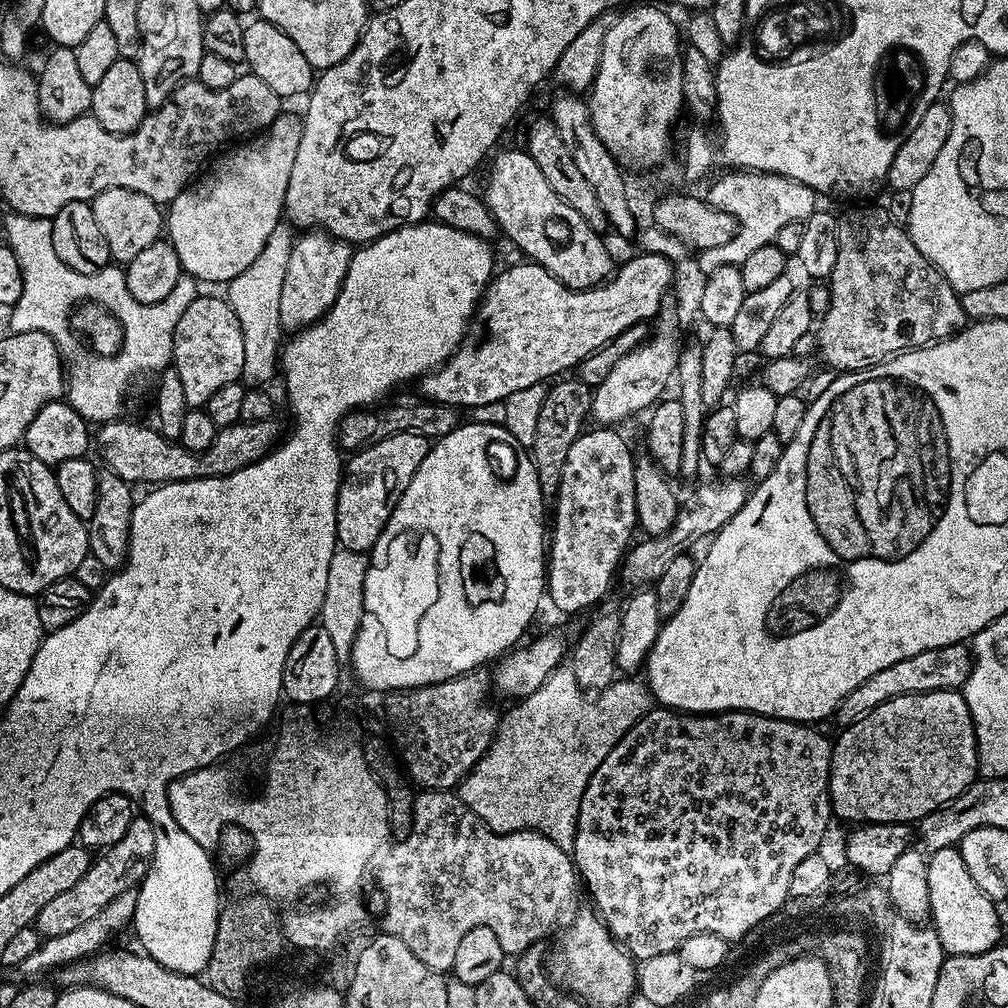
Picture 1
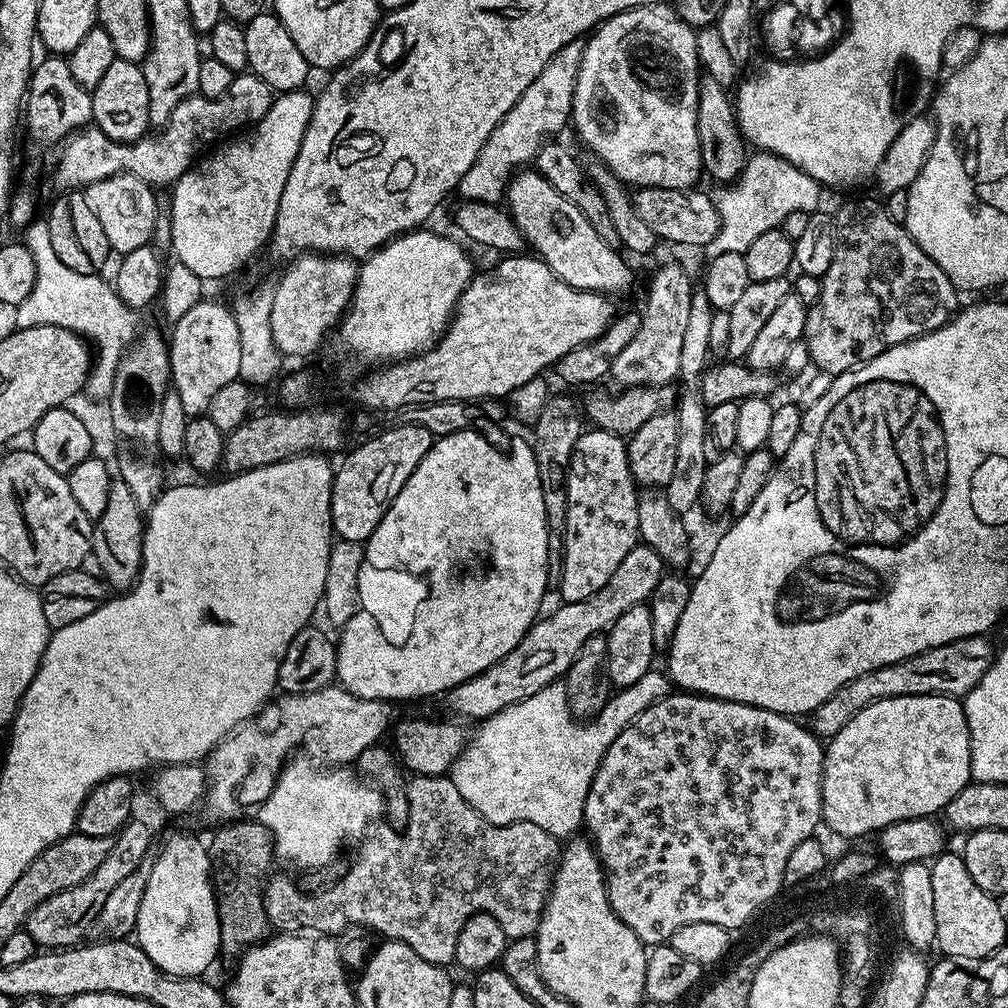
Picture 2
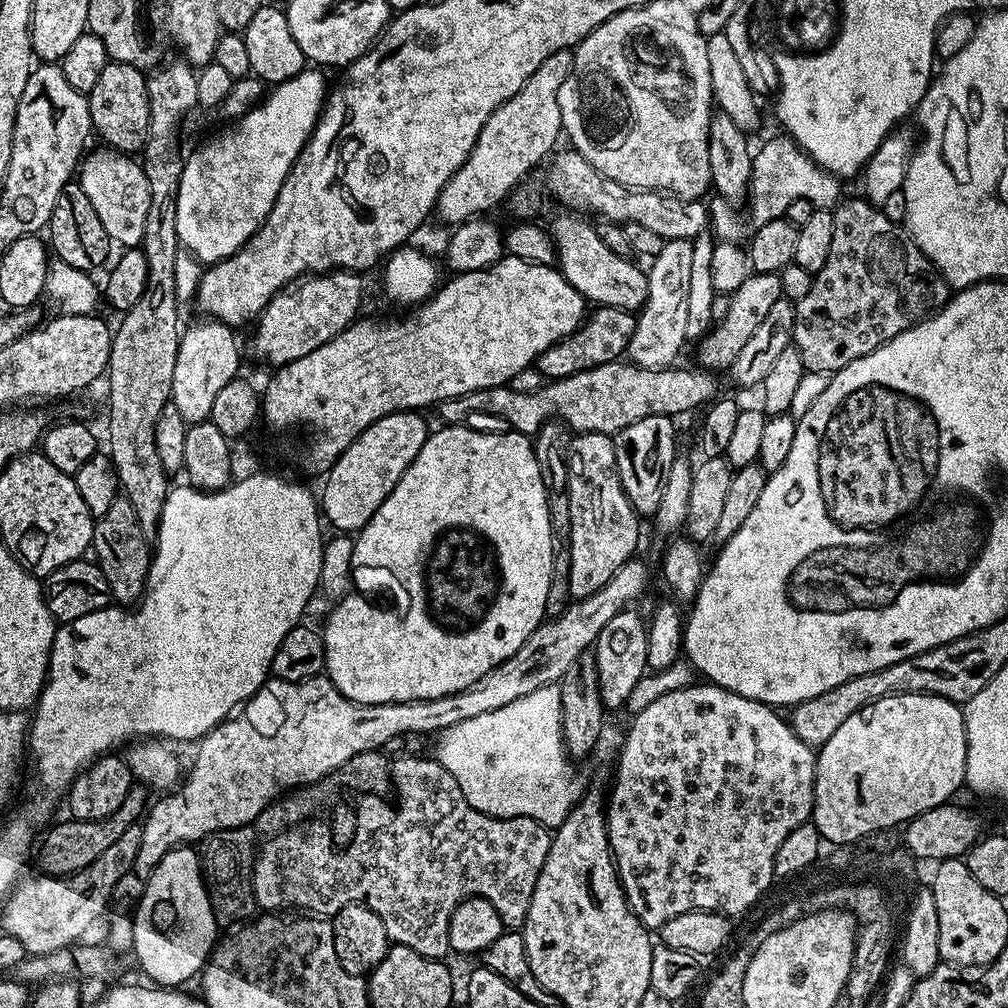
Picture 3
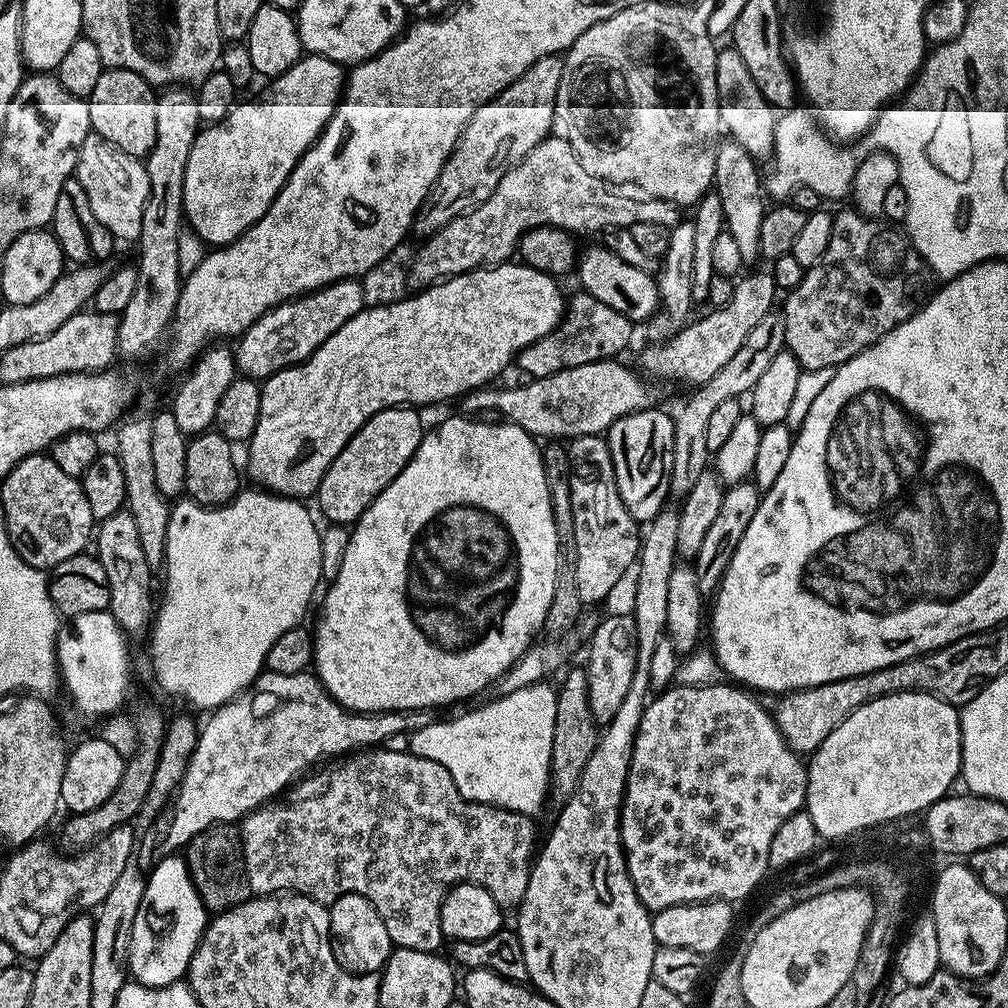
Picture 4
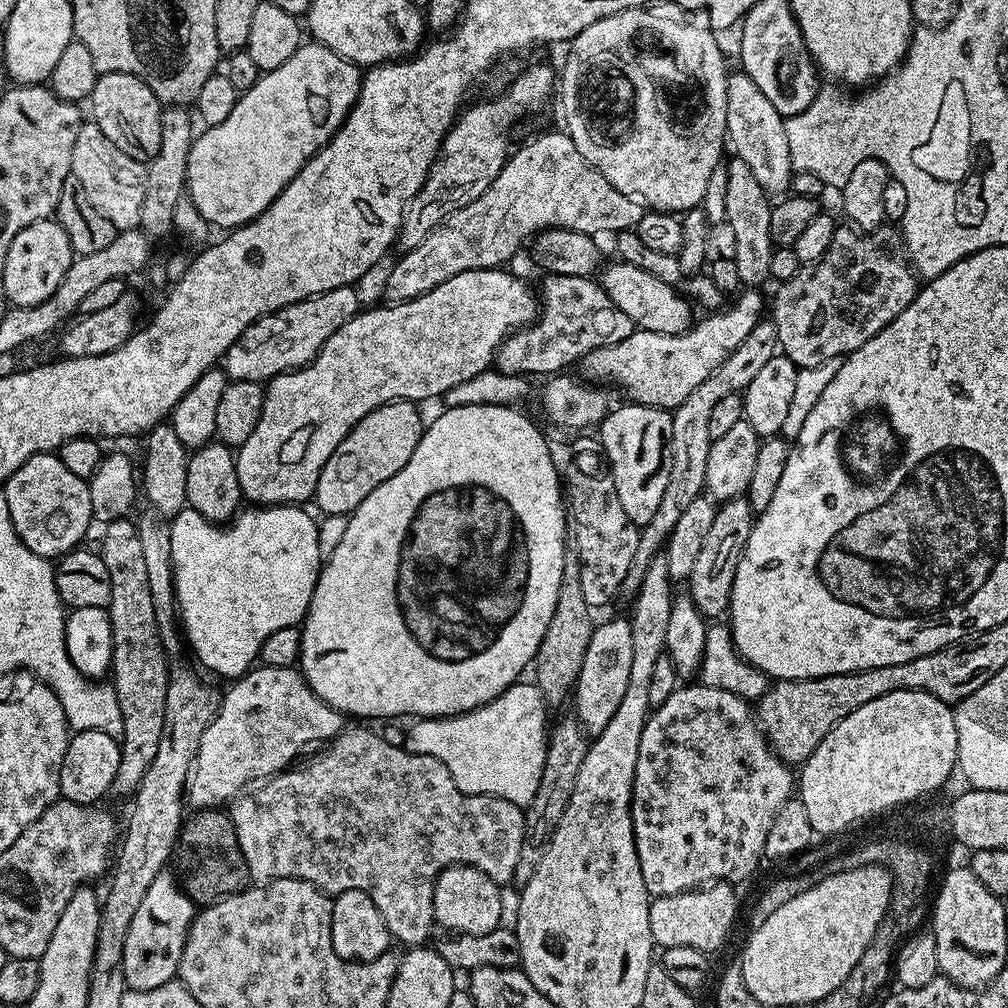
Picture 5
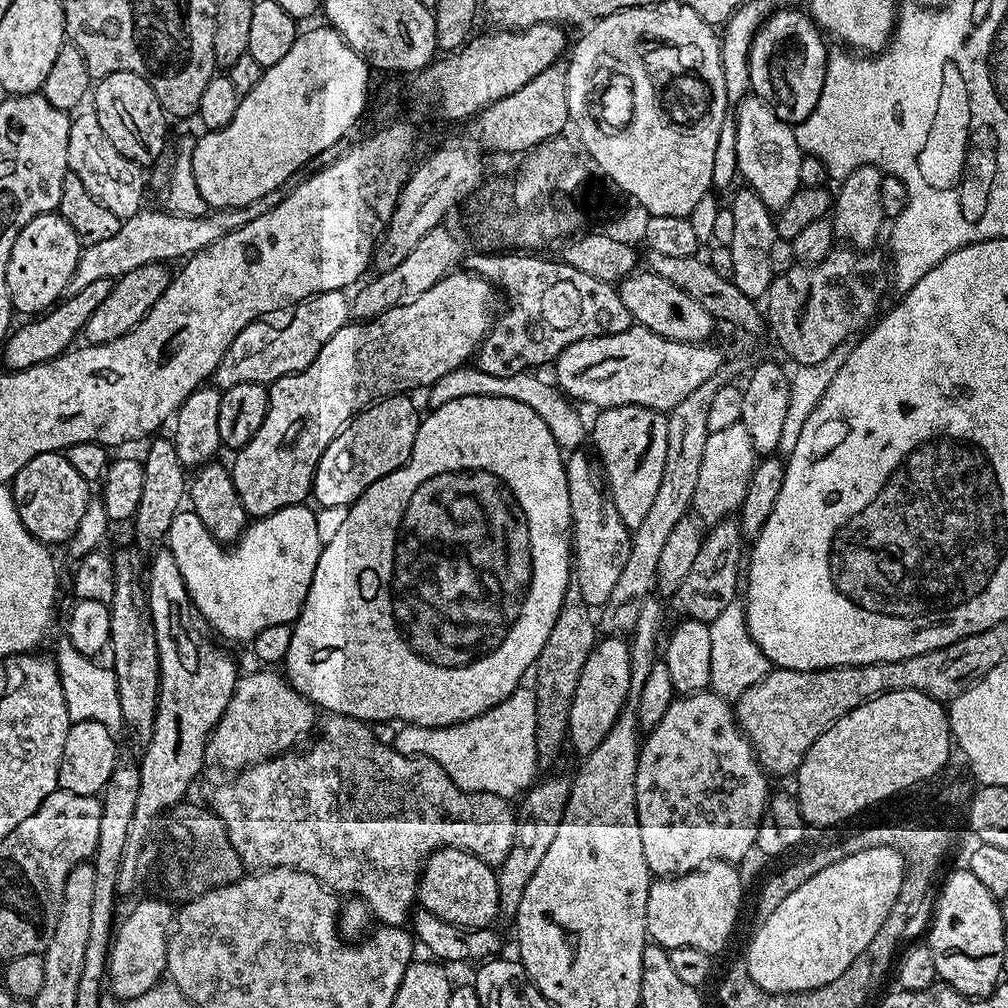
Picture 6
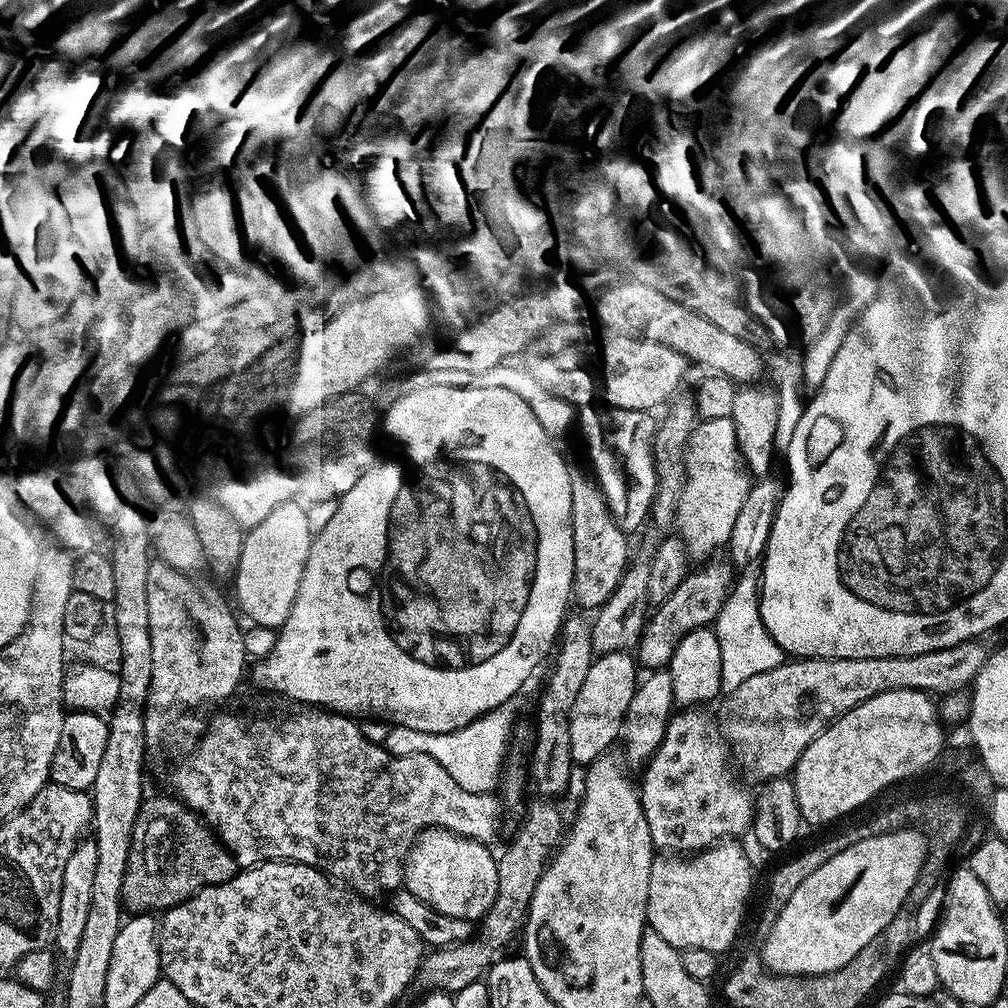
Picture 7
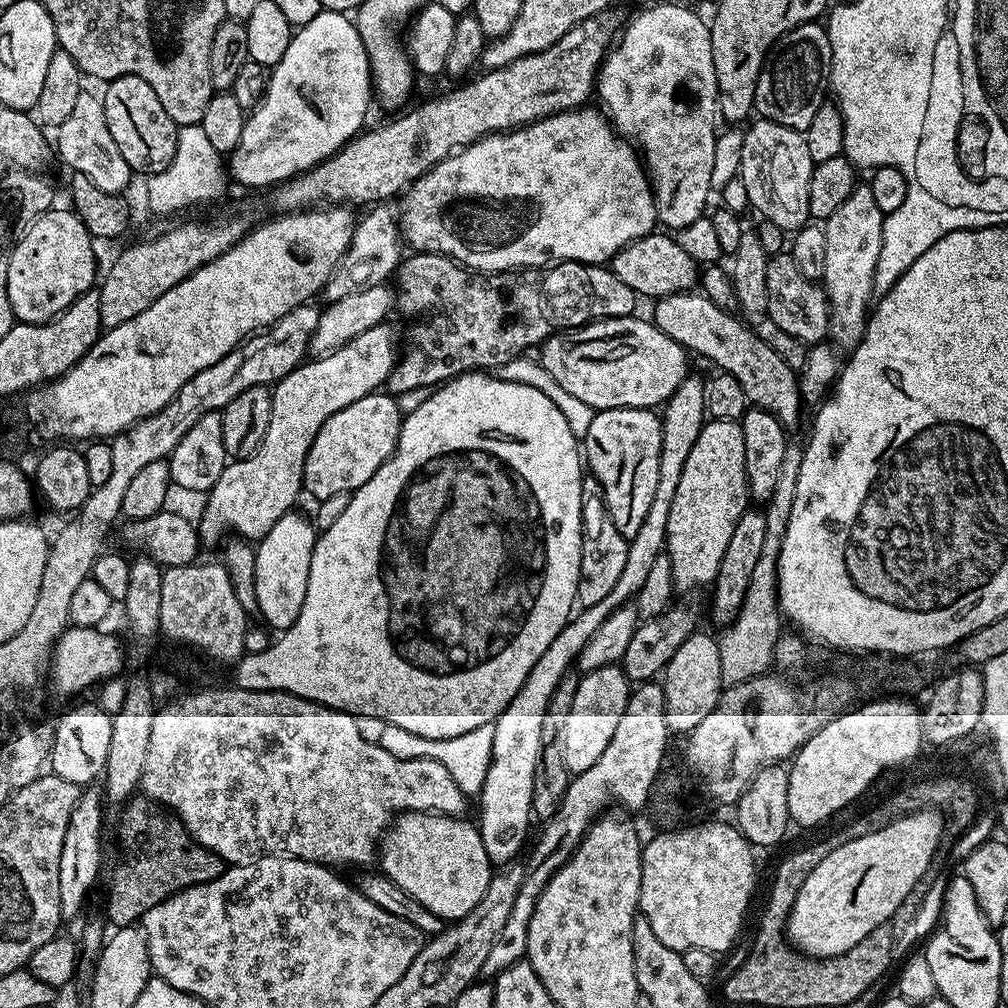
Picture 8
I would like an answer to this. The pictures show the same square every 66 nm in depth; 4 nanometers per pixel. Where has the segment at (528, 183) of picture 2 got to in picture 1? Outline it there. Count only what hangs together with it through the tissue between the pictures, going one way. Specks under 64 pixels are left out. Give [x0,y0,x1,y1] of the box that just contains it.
[482,148,614,288]

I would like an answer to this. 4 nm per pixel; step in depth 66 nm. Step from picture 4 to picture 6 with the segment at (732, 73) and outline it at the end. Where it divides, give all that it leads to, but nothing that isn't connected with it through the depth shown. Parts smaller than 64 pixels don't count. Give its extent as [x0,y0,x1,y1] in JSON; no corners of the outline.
[734,94,804,210]

